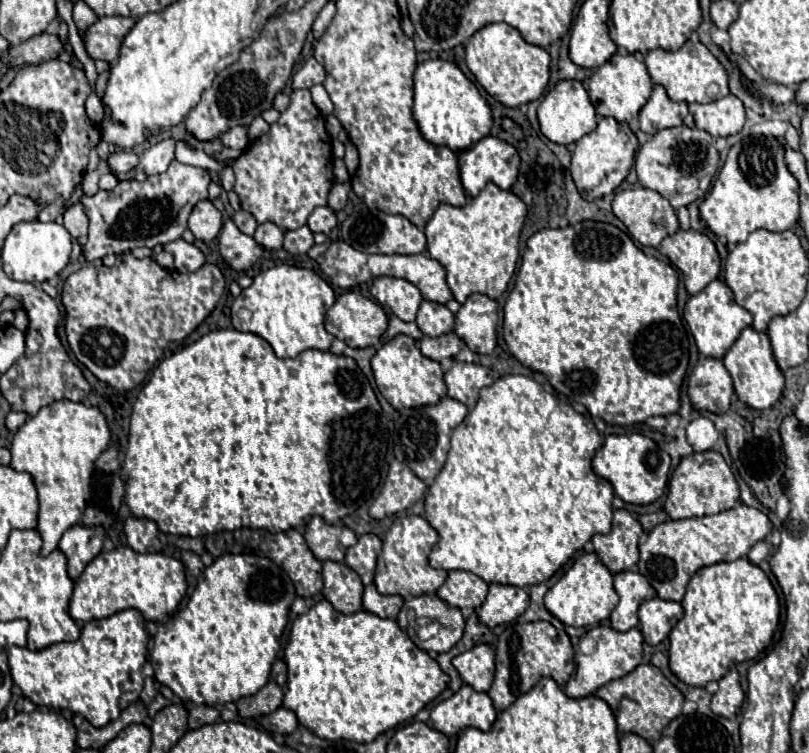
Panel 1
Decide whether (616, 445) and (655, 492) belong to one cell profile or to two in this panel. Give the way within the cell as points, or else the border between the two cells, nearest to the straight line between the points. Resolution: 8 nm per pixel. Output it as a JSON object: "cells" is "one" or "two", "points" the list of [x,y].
{"cells":"one","points":[[628,467],[634,473],[636,479],[653,492]]}

